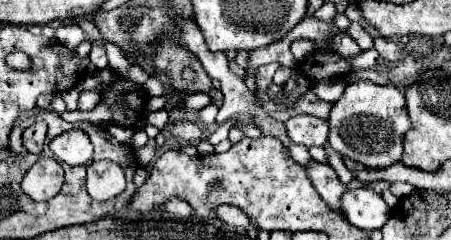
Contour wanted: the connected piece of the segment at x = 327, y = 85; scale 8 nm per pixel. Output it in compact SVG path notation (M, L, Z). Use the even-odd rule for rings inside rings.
M327 80L327 82L321 82L321 84L315 84L315 94L317 98L321 100L327 100L327 102L335 102L343 96L343 90L345 90L345 82L343 80Z

